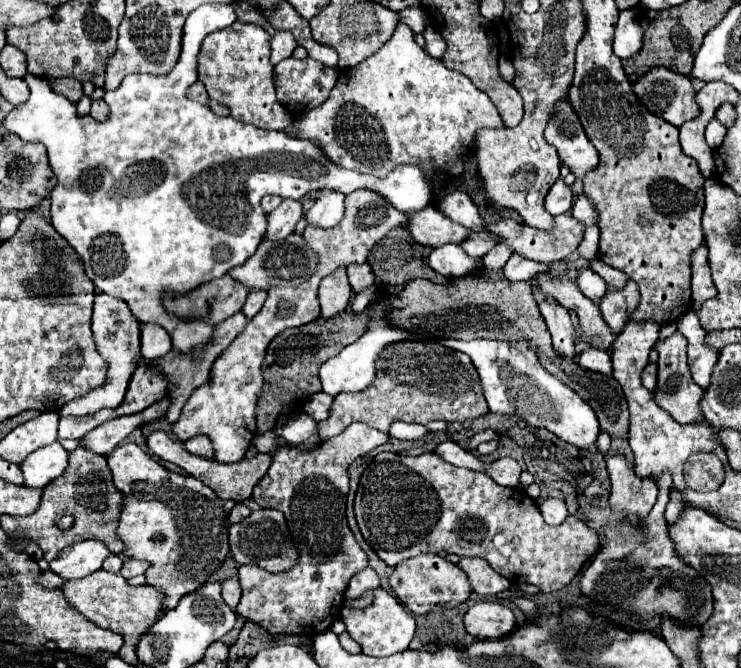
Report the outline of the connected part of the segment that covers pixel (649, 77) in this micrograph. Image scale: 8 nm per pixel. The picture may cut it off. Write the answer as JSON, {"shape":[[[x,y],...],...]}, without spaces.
{"shape":[[[652,68],[646,74],[642,74],[634,84],[632,84],[634,94],[638,96],[638,100],[656,116],[664,118],[666,122],[670,122],[672,126],[682,126],[688,120],[694,120],[700,116],[700,106],[694,100],[694,88],[690,82],[690,76],[684,76],[676,70],[668,70],[668,68]]]}

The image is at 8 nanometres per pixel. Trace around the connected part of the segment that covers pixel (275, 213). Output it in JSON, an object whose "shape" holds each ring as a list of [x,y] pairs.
{"shape":[[[282,200],[282,204],[268,214],[268,232],[266,238],[282,240],[294,232],[296,224],[302,220],[300,200]]]}

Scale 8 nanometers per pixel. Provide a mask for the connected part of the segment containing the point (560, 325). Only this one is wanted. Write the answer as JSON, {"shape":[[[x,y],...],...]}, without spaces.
{"shape":[[[542,302],[540,314],[548,324],[548,330],[552,334],[552,346],[556,354],[564,360],[576,360],[576,328],[572,326],[570,314],[566,308],[562,308],[558,302]]]}

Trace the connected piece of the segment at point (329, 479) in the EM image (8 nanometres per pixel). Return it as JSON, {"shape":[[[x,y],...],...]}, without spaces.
{"shape":[[[350,424],[342,434],[322,442],[316,452],[296,452],[294,446],[280,442],[280,448],[272,456],[272,466],[266,476],[256,484],[252,498],[262,508],[276,508],[286,516],[290,534],[298,550],[298,562],[286,572],[273,574],[260,566],[240,566],[238,578],[242,588],[242,598],[236,608],[240,616],[264,626],[270,634],[306,634],[310,638],[326,632],[338,618],[344,600],[344,590],[348,588],[354,574],[368,566],[368,556],[358,546],[352,530],[346,522],[346,494],[348,494],[348,466],[354,458],[364,456],[372,448],[384,444],[390,436],[374,430],[366,424]]]}

